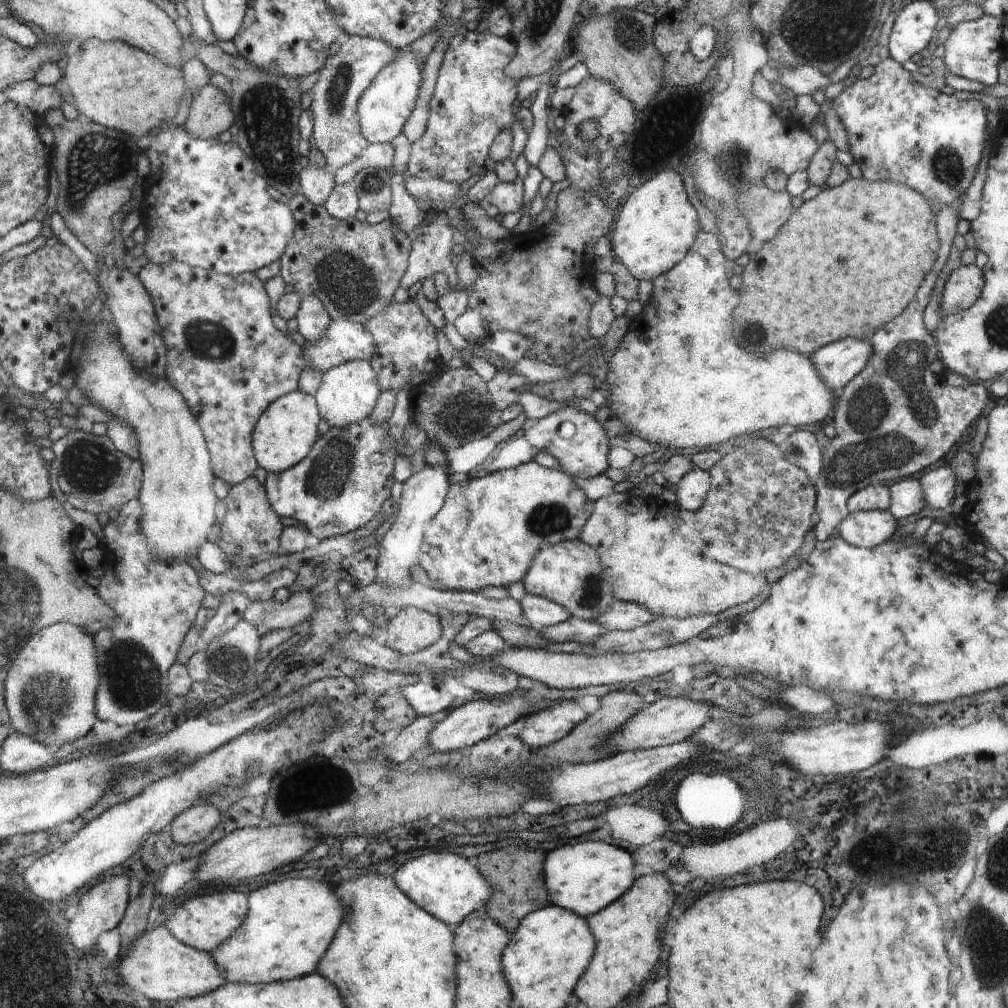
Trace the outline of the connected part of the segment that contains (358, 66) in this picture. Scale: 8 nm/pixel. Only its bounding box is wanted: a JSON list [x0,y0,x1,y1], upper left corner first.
[309,35,397,170]

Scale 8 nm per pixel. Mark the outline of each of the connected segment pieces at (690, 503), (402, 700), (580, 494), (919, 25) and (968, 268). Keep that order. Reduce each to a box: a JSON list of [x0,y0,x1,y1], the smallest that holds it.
[[676,467,712,513],[374,689,417,733],[419,460,594,593],[889,1,938,65],[941,264,984,316]]

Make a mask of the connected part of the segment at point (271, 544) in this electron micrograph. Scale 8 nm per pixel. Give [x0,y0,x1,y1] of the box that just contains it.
[220,477,282,558]

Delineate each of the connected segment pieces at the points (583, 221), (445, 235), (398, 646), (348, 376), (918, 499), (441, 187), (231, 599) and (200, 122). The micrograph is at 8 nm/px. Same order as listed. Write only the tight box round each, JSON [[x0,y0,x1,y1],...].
[[466,184,616,390],[401,214,458,289],[382,607,442,655],[315,359,381,427],[890,478,927,523],[405,177,460,208],[201,591,249,645],[186,85,235,140]]

